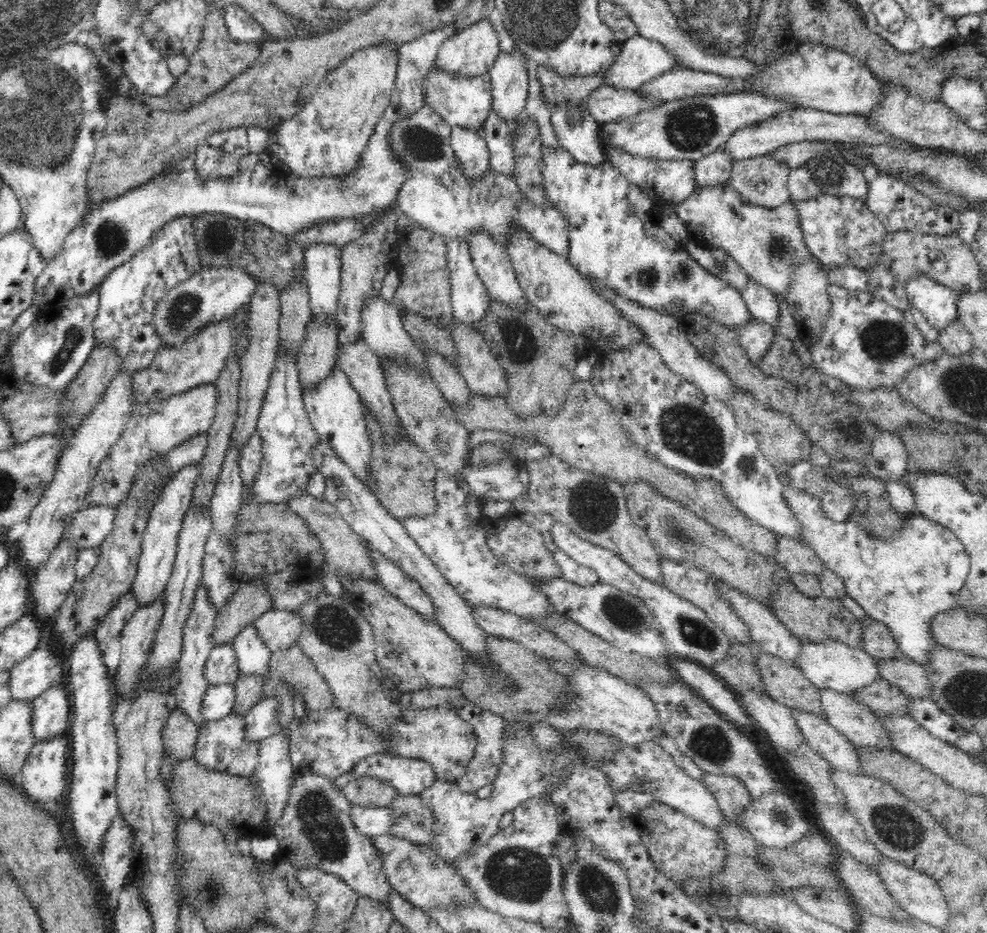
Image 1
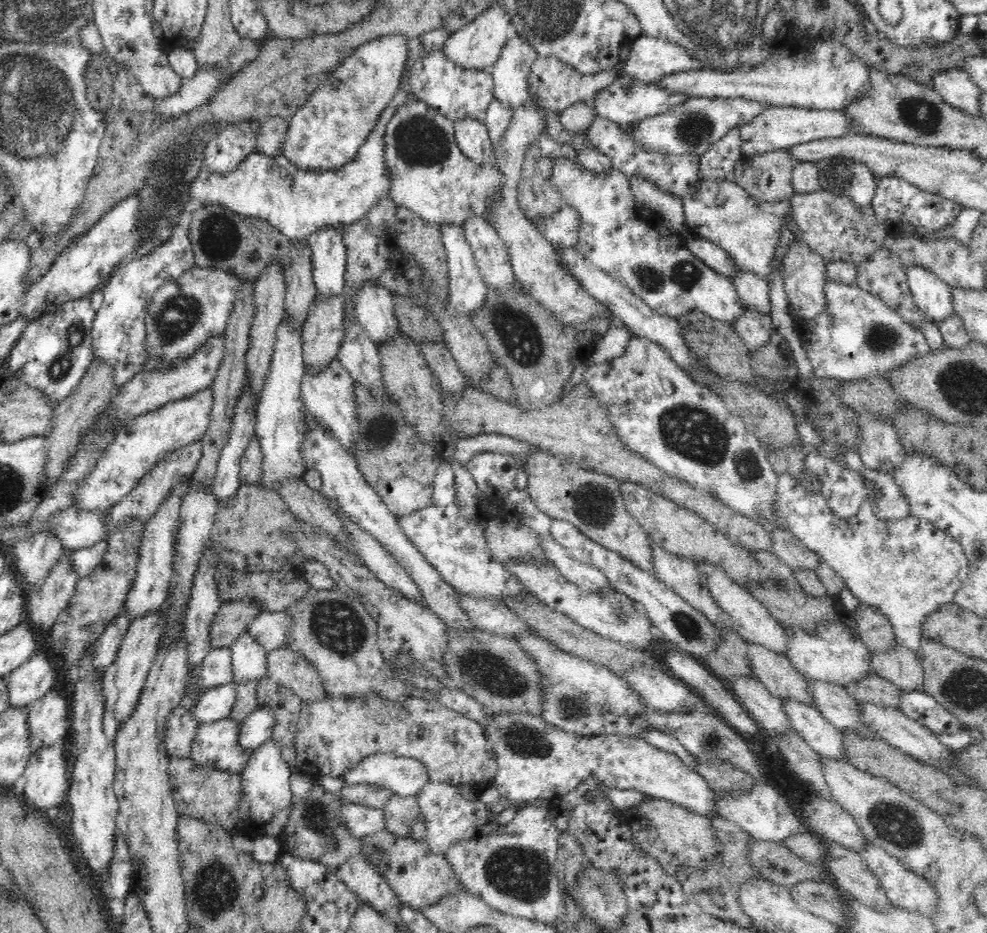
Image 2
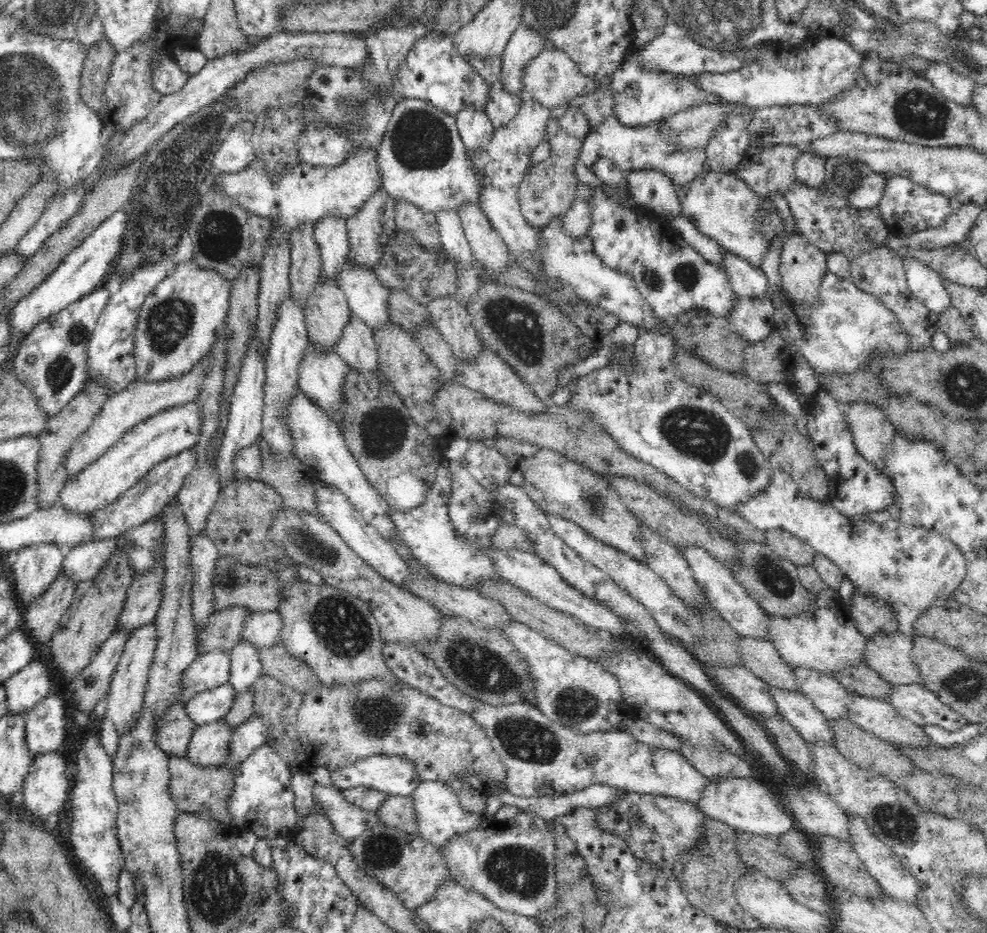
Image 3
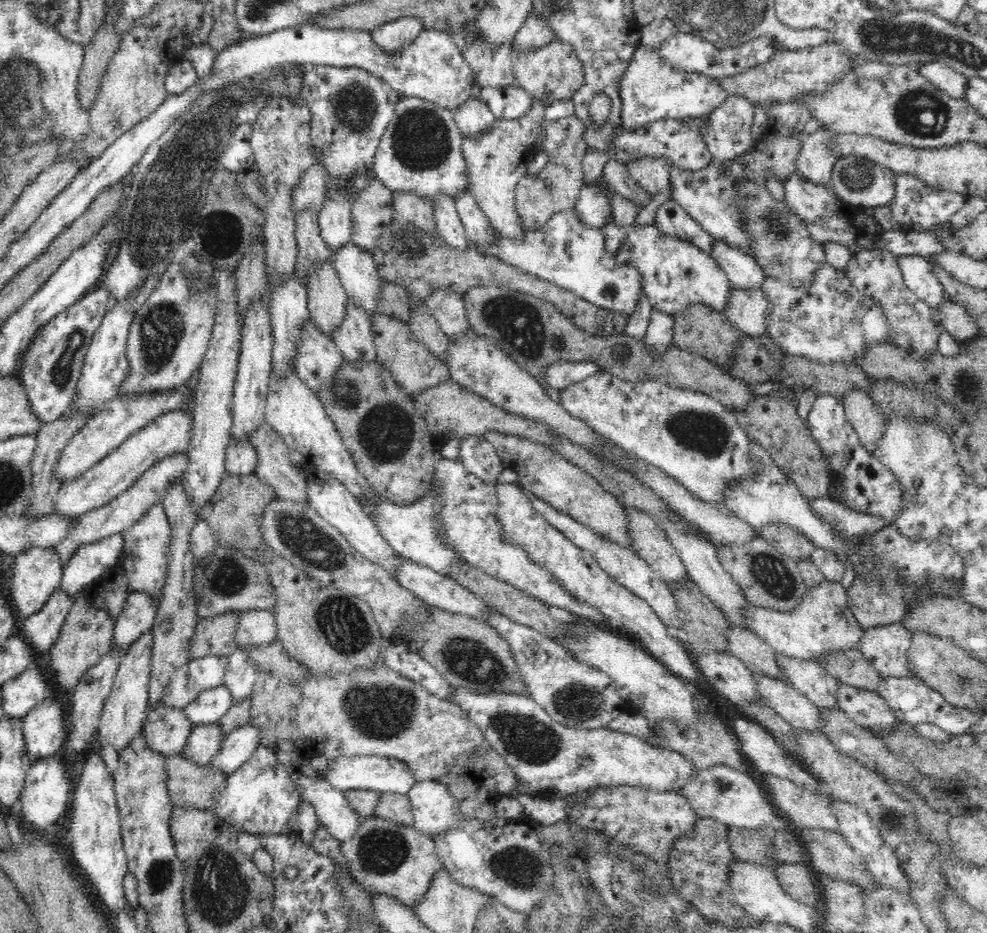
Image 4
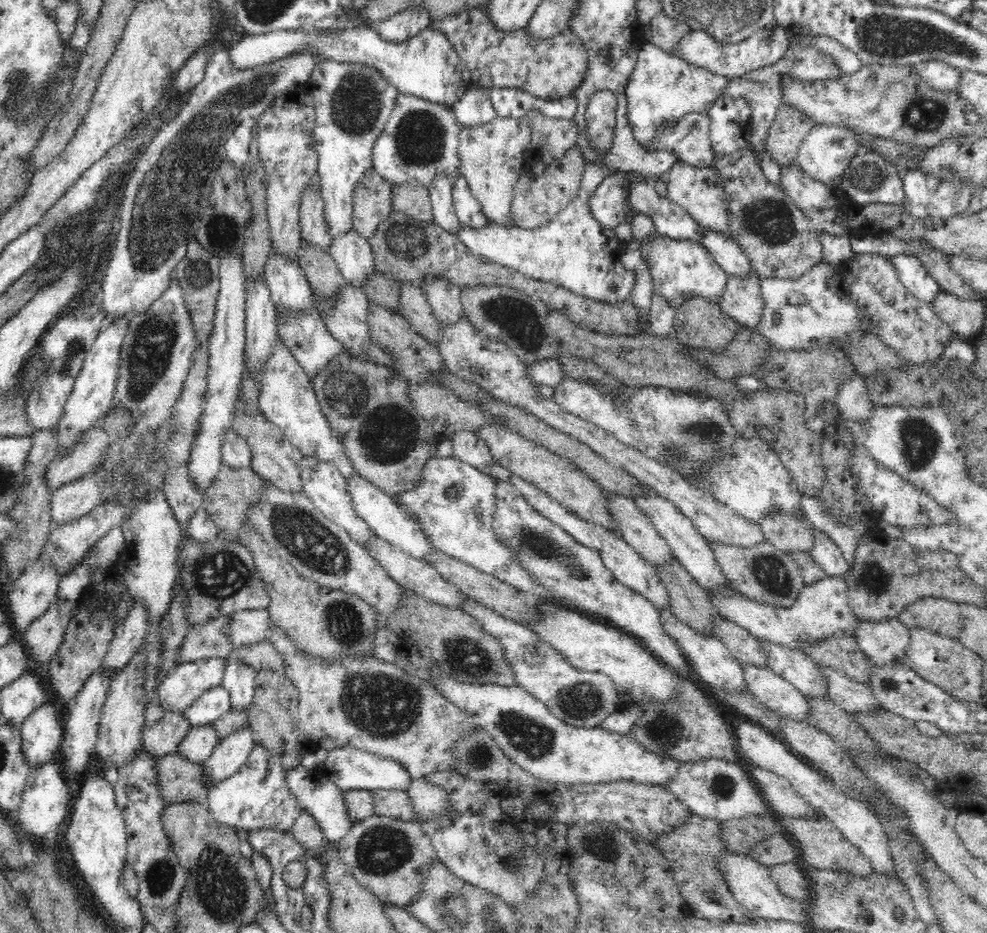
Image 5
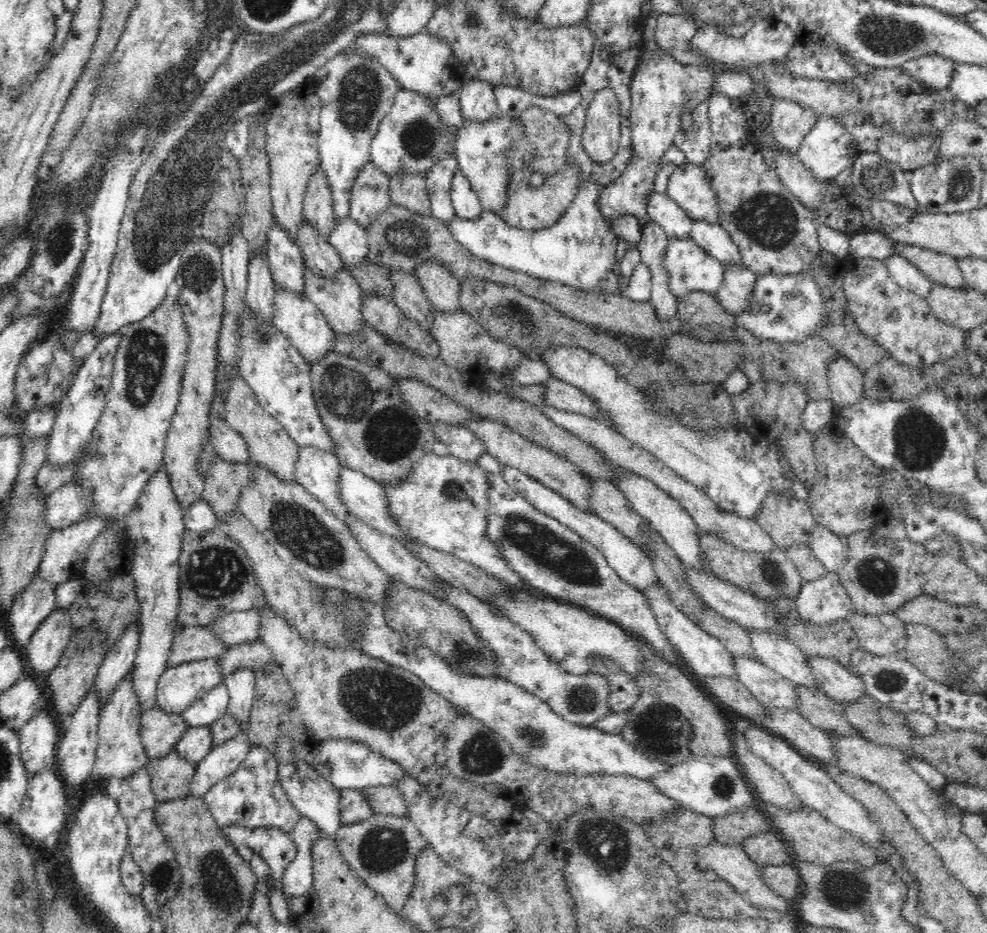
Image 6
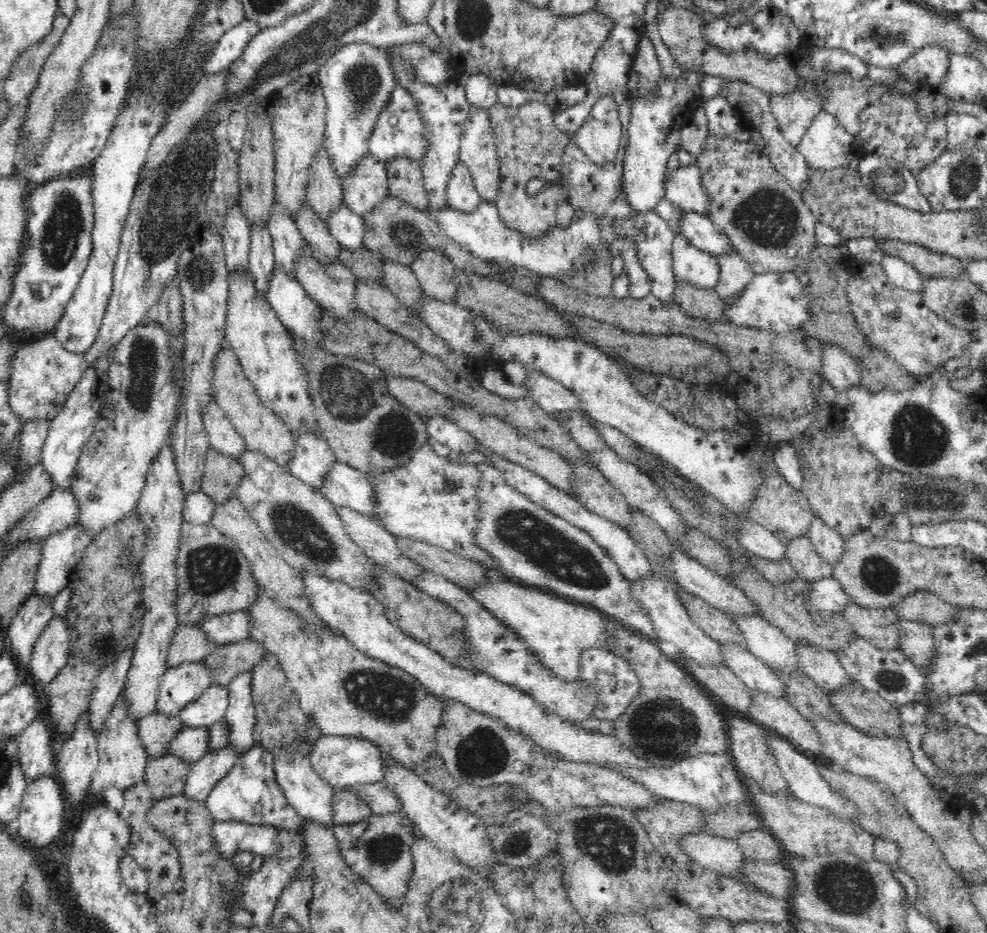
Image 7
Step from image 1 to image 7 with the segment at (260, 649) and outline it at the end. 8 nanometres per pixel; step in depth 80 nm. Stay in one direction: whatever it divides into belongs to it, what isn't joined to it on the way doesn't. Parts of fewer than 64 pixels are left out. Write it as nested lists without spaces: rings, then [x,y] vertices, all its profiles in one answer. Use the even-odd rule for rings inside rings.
[[[250,671],[238,674],[226,688],[229,691],[229,706],[224,718],[230,725],[230,745],[240,754],[250,750],[254,744],[256,722],[253,704],[252,674]]]

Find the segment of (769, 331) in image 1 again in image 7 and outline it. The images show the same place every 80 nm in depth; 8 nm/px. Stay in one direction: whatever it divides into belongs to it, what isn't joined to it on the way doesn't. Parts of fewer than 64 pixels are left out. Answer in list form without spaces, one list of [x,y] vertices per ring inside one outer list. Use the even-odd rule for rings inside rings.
[[[736,250],[717,258],[720,276],[715,290],[724,304],[731,304],[744,293],[755,272]]]

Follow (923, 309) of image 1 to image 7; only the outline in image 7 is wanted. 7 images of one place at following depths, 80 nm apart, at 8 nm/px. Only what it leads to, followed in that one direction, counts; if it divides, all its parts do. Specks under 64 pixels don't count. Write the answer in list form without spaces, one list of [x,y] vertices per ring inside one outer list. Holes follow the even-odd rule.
[[[885,255],[881,265],[895,286],[912,293],[920,293],[925,288],[926,278],[904,259]]]

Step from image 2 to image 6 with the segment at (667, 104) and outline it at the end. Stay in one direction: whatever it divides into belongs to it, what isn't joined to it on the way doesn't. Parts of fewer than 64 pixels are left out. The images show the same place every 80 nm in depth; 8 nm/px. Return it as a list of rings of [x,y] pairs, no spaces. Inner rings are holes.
[[[646,49],[639,59],[631,80],[631,111],[629,121],[631,124],[631,139],[633,144],[634,157],[629,168],[620,176],[616,182],[610,182],[608,188],[602,190],[600,200],[597,200],[597,209],[600,210],[605,221],[616,221],[621,217],[634,215],[638,217],[641,225],[644,226],[648,220],[646,205],[648,198],[654,191],[654,180],[660,169],[660,160],[664,156],[664,151],[672,148],[673,138],[680,130],[681,120],[684,114],[698,106],[702,100],[708,101],[713,95],[712,90],[716,86],[717,74],[710,71],[706,65],[685,65],[664,51],[654,51]]]

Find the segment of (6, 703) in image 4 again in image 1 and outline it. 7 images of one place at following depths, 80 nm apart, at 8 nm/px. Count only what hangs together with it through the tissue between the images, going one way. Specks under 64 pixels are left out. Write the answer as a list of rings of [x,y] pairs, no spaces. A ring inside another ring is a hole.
[[[39,646],[10,670],[12,699],[33,702],[51,687],[60,685],[62,660],[50,648]]]

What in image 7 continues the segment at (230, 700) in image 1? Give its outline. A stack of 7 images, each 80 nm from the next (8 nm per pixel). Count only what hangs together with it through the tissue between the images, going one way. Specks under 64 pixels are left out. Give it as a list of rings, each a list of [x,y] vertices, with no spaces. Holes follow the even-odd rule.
[[[213,684],[196,703],[182,709],[178,715],[185,726],[209,727],[224,719],[229,706],[229,691],[224,685]]]

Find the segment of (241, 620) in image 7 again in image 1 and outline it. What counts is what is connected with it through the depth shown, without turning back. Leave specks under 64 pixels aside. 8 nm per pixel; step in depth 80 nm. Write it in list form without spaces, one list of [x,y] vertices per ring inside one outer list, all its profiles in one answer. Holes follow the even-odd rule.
[[[272,609],[256,619],[255,628],[260,639],[274,653],[297,645],[305,625],[296,611]]]

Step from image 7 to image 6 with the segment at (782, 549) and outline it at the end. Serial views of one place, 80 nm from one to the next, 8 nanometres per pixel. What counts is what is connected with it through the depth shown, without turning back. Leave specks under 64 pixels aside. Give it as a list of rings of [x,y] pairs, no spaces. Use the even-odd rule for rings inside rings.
[[[541,402],[538,407],[554,424],[558,424],[558,426],[578,439],[590,443],[597,451],[609,458],[613,464],[617,464],[617,466],[621,466],[621,468],[634,474],[639,474],[642,478],[647,478],[656,486],[659,486],[668,496],[677,500],[680,506],[695,521],[699,534],[714,535],[724,542],[745,551],[765,553],[778,547],[755,519],[741,517],[728,510],[721,509],[702,489],[676,474],[676,471],[658,460],[650,451],[626,439],[616,429],[608,426],[602,420],[594,420],[583,414],[569,413],[564,410],[559,411],[554,407],[544,405],[544,402]]]

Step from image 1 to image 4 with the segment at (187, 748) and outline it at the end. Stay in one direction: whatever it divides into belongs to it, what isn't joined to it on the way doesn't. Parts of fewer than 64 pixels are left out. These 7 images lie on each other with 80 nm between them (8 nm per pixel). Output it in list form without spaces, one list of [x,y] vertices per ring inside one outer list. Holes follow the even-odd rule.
[[[158,707],[147,710],[142,732],[150,749],[165,757],[182,755],[193,724],[178,707]]]

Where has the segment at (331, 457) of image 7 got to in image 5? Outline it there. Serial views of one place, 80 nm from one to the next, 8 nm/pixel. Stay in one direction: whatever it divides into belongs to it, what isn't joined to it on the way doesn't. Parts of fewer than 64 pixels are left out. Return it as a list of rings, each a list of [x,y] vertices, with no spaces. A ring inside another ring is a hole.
[[[303,456],[300,462],[300,478],[302,479],[303,492],[314,503],[314,506],[324,516],[341,526],[352,537],[354,542],[368,549],[368,540],[374,538],[375,532],[368,526],[364,519],[356,513],[352,505],[352,497],[348,493],[348,483],[337,466],[329,462],[322,462],[317,456]]]

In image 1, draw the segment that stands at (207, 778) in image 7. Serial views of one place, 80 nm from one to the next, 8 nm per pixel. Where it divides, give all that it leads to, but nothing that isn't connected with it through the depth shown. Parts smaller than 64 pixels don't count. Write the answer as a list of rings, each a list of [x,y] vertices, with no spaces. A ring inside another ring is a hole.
[[[263,697],[244,716],[246,739],[260,742],[273,734],[280,733],[280,714],[278,700]]]

